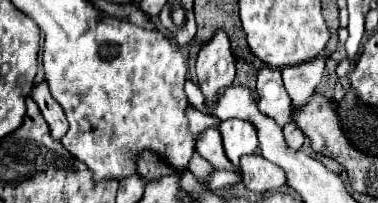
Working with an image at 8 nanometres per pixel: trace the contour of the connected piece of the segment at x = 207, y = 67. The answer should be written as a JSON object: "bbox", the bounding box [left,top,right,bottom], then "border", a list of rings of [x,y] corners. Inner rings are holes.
{"bbox":[196,30,234,110],"border":[[[222,30],[200,48],[196,76],[206,106],[212,110],[216,100],[220,100],[220,90],[232,86],[234,80],[234,56],[228,44],[228,36]]]}

